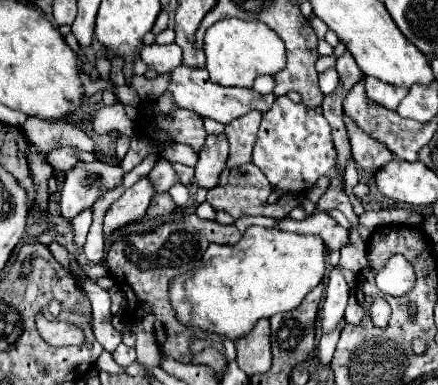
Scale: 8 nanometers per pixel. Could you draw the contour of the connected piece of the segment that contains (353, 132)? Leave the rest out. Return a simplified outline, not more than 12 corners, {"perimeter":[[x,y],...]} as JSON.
{"perimeter":[[350,116],[350,134],[352,156],[368,182],[394,154],[364,134]]}

